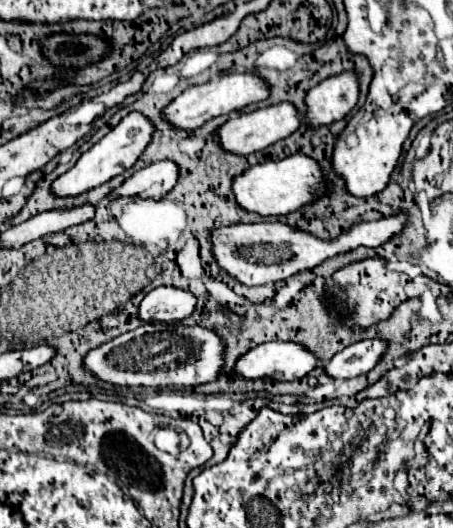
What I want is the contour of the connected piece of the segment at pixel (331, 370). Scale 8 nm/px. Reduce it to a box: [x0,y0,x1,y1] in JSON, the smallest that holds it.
[323,340,385,378]

